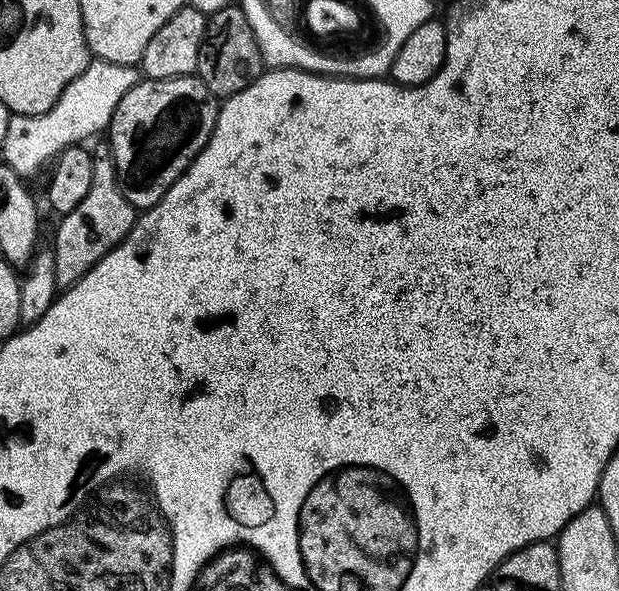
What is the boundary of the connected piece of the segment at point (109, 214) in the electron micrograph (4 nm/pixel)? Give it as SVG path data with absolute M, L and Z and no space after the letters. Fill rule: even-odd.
M101 146L101 149L96 149L93 158L91 187L87 189L83 202L79 202L75 210L56 221L57 233L53 236L51 251L55 258L55 282L58 289L64 290L79 282L79 278L83 278L83 274L87 274L95 262L119 246L135 226L138 215L138 209L133 208L131 202L123 198L123 190L119 190L117 171L108 147Z

